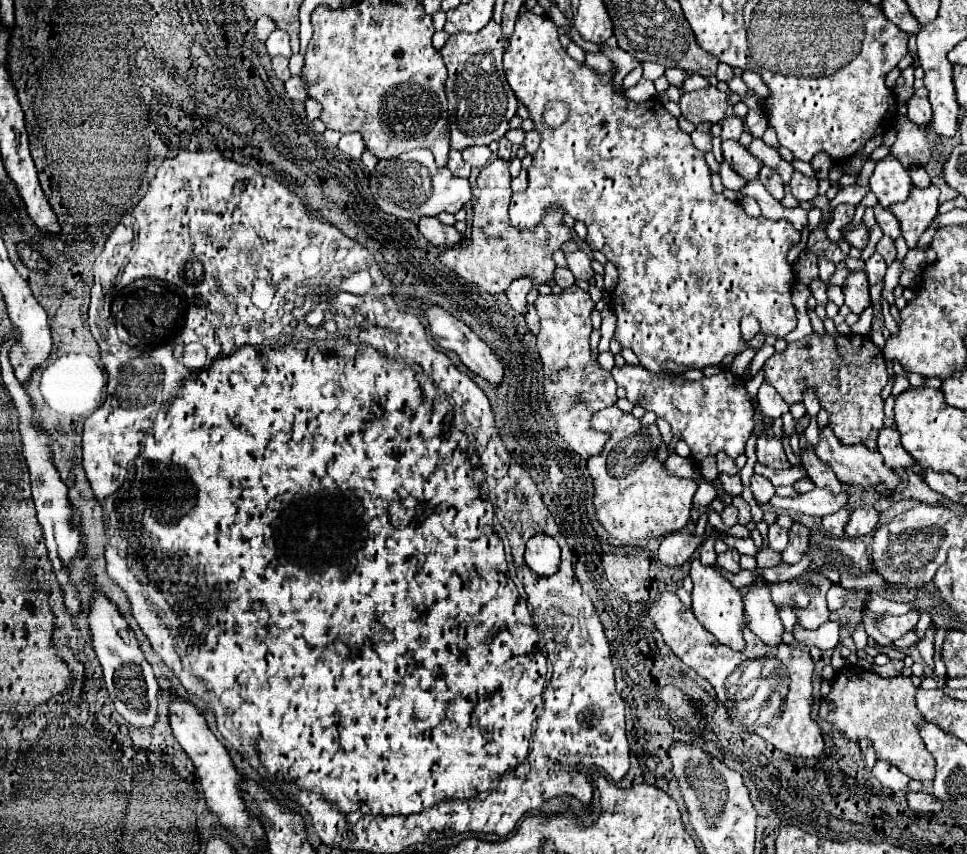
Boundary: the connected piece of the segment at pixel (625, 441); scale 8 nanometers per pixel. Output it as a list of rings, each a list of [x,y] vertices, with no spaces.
[[[607,407],[593,415],[591,427],[609,435],[603,451],[587,461],[595,487],[595,515],[607,533],[617,537],[623,545],[629,545],[637,539],[661,537],[679,531],[691,517],[689,511],[697,483],[667,475],[663,471],[663,463],[655,459],[655,451],[661,443],[657,425],[643,427],[631,413],[617,407]]]

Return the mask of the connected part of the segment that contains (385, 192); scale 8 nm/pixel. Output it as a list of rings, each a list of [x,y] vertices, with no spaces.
[[[409,151],[395,159],[379,161],[369,183],[371,183],[371,193],[377,205],[385,213],[399,217],[399,219],[415,221],[415,223],[423,215],[435,217],[441,211],[455,215],[473,197],[469,181],[455,177],[449,171],[449,167],[437,167],[437,165],[427,167],[427,151]]]

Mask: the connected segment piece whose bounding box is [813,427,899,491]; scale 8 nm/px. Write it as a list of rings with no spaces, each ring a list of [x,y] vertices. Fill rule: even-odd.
[[[819,427],[819,443],[813,449],[815,449],[815,455],[819,455],[819,459],[823,459],[823,463],[831,465],[831,469],[835,471],[835,475],[843,483],[853,483],[853,485],[861,485],[861,487],[873,487],[873,485],[883,483],[889,491],[893,491],[897,487],[897,483],[899,483],[897,473],[891,471],[883,463],[883,457],[879,455],[879,451],[869,451],[861,443],[859,445],[843,445],[835,437],[831,427]]]

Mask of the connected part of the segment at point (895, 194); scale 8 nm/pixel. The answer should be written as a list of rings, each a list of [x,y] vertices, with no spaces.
[[[889,153],[885,159],[877,161],[869,187],[877,195],[879,205],[889,207],[891,203],[901,203],[903,199],[907,199],[911,177],[907,175],[907,169],[899,163],[899,159]]]

